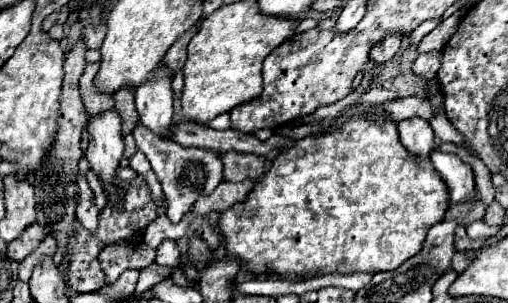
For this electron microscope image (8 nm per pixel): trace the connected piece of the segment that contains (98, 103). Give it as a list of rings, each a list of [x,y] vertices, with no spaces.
[[[87,63],[85,73],[79,79],[81,99],[83,99],[83,105],[85,105],[85,111],[89,117],[97,117],[97,115],[103,115],[105,111],[113,109],[113,97],[101,97],[101,93],[97,93],[97,89],[93,89],[93,77],[95,77],[97,69],[99,69],[97,63]]]

